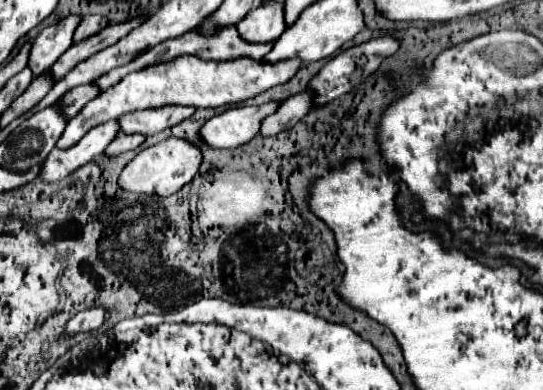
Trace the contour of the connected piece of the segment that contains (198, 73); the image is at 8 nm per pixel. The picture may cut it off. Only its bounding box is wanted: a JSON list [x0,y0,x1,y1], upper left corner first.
[57,56,301,148]

